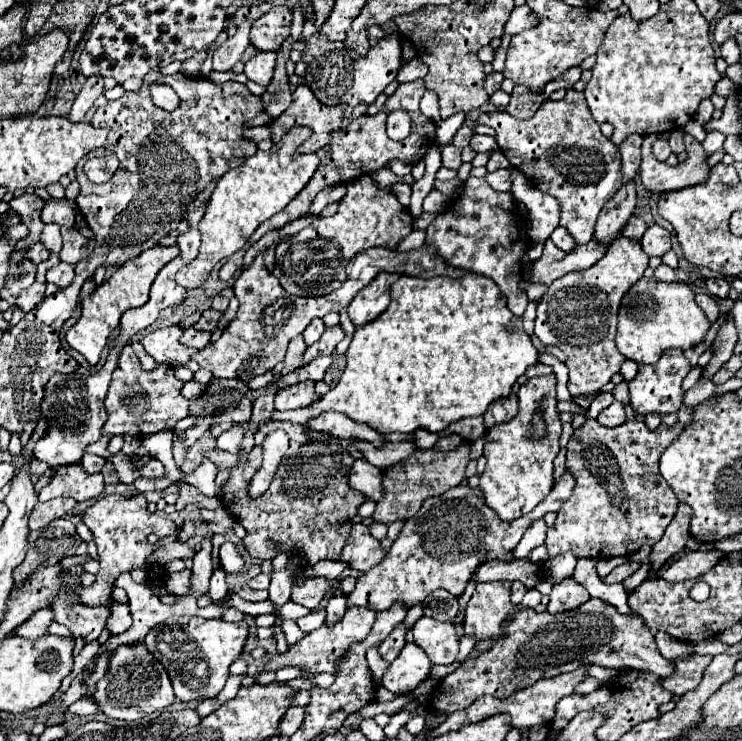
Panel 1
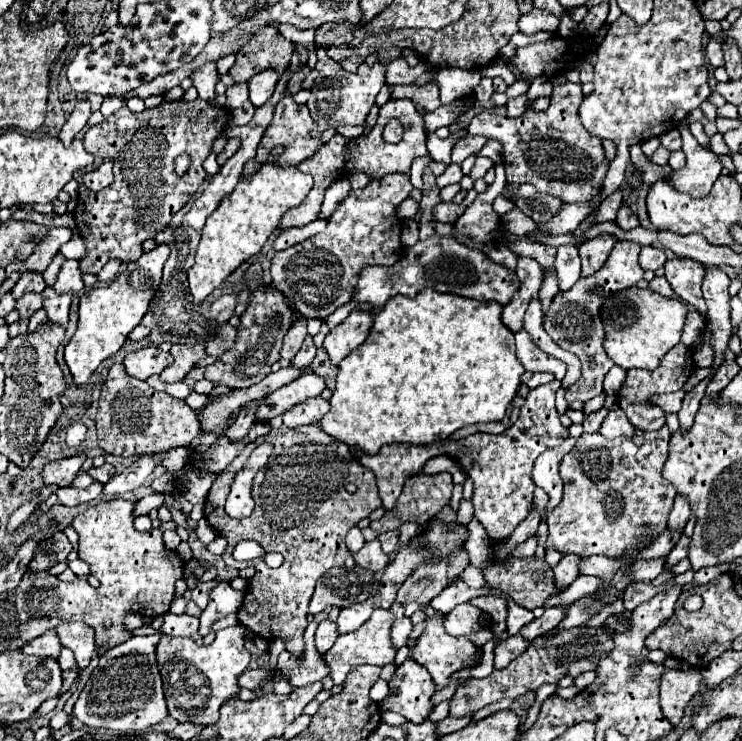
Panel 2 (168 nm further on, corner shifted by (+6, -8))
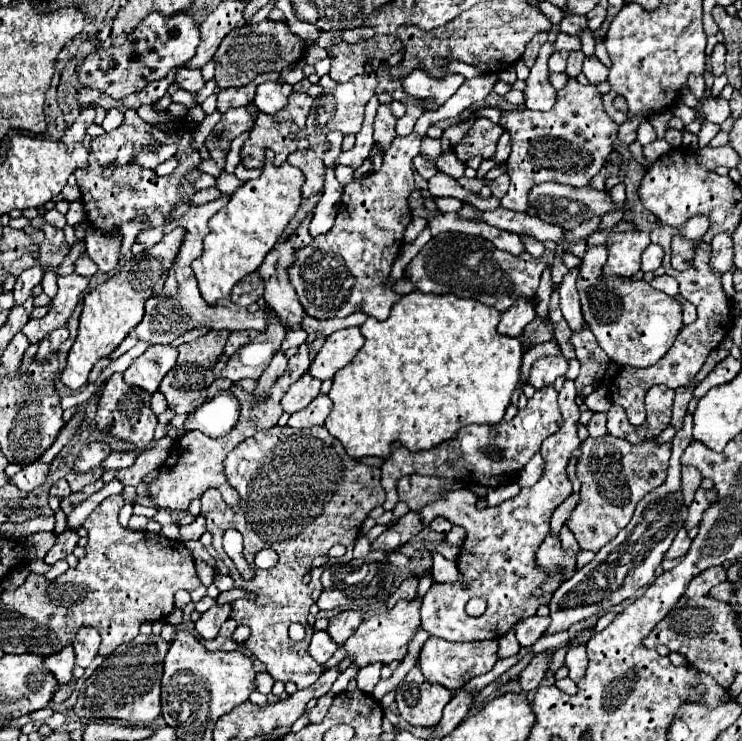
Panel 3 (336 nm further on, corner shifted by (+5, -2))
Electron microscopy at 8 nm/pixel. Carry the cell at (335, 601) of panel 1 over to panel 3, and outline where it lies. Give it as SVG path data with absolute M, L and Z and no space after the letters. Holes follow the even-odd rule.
M314 631L314 637L310 641L310 655L318 663L326 663L336 653L336 649L338 649L338 645L328 635L328 631Z

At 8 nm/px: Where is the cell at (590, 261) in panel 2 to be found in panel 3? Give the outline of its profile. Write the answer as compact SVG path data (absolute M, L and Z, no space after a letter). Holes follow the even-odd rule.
M606 245L590 247L582 257L576 287L584 311L584 321L590 325L604 353L616 365L650 367L666 355L678 331L682 329L682 305L674 297L650 287L646 281L602 275L607 258Z

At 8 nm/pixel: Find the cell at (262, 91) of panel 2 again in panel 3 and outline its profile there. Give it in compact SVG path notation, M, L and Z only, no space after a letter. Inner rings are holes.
M278 79L278 81L264 81L264 83L260 83L256 87L254 105L262 113L276 113L288 103L288 95L290 93L292 93L292 85L288 85L282 79Z

